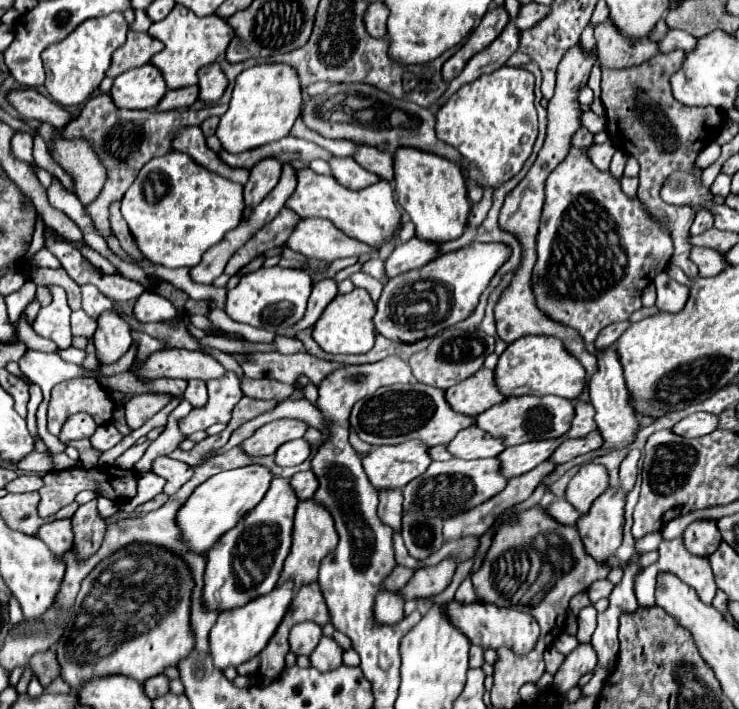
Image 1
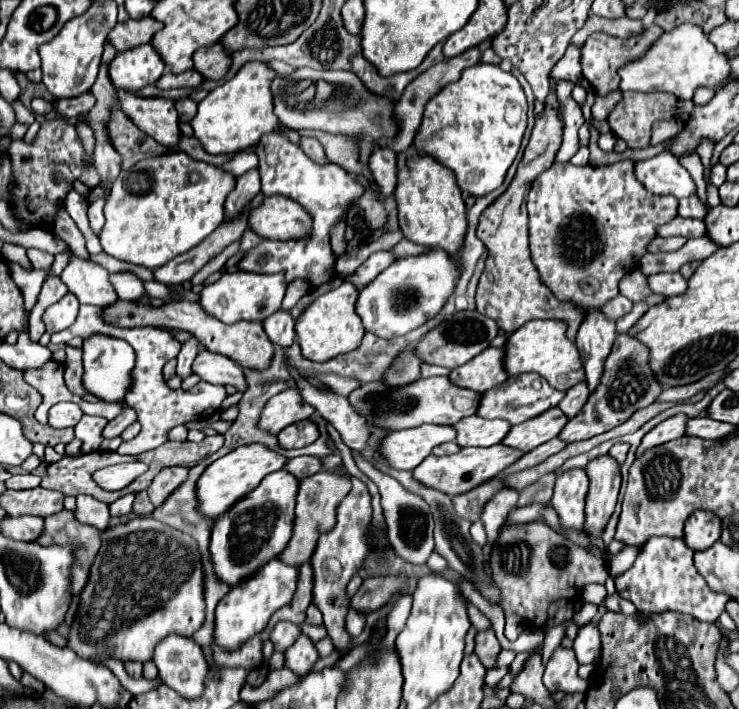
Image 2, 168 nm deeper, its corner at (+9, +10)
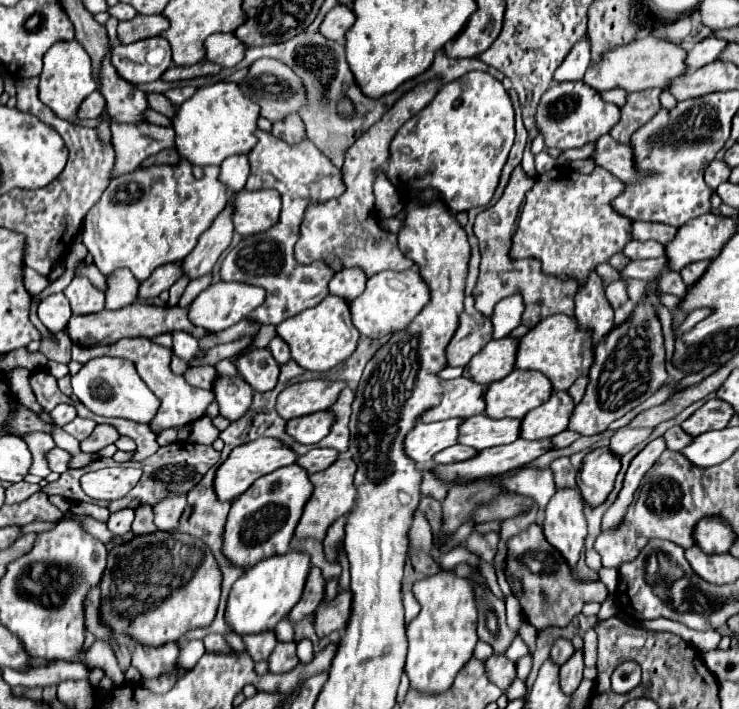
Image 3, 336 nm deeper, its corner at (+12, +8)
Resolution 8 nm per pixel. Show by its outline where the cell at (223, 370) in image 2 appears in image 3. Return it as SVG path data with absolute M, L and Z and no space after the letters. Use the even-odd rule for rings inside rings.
M218 372L212 382L212 390L220 404L220 414L230 422L248 410L254 396L254 390L240 376L222 376Z

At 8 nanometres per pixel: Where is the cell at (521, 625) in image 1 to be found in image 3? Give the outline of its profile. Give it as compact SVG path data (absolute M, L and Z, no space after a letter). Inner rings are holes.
M490 656L488 660L484 660L484 668L486 676L502 690L506 690L516 676L516 666L506 656Z

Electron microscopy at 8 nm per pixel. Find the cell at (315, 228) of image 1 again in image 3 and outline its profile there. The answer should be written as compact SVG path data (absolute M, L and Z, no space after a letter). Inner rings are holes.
M240 190L234 198L234 226L236 232L246 236L270 230L282 210L282 200L276 190L248 192Z

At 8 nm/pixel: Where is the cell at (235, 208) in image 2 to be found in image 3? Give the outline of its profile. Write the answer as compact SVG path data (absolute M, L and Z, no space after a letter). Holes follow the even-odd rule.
M228 202L226 208L216 216L212 226L200 236L196 250L188 254L188 258L182 260L184 274L194 278L200 278L208 272L212 272L218 256L230 246L232 234L234 234L234 222L232 222L232 204Z

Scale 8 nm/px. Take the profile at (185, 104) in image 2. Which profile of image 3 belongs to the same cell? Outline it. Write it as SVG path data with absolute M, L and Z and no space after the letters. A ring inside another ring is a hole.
M148 94L148 102L150 102L150 108L156 110L156 112L160 112L160 114L164 114L168 118L176 116L178 106L172 104L164 94Z

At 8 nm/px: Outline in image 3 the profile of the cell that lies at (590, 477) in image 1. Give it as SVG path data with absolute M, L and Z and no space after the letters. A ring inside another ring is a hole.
M558 488L546 506L544 518L546 540L564 554L566 562L574 568L586 540L584 500L578 488Z

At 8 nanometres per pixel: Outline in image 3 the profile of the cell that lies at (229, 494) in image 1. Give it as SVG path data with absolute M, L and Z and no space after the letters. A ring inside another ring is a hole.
M262 438L250 444L242 444L238 448L234 448L230 452L230 456L218 466L216 476L214 476L214 492L218 496L220 502L230 502L234 498L238 498L240 494L244 494L252 482L264 474L270 474L282 466L290 466L296 462L296 454L292 450L288 450L288 446L284 446L282 442L276 442L274 438Z

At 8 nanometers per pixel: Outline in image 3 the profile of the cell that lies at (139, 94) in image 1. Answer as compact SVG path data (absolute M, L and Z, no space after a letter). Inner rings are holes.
M160 36L112 48L112 66L134 86L158 80L170 64L170 44Z

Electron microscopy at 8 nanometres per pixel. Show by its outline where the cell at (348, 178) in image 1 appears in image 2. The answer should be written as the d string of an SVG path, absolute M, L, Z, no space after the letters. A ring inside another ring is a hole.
M301 136L299 146L301 146L301 150L303 150L311 160L315 160L317 164L325 164L325 162L327 162L325 152L323 152L323 146L319 144L319 140L309 138L309 136Z

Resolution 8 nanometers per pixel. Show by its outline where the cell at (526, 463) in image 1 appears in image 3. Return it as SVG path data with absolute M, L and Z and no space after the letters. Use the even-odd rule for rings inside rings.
M554 392L548 402L544 402L542 406L526 414L526 418L522 420L520 438L542 440L564 432L572 410L574 410L574 404L568 392Z

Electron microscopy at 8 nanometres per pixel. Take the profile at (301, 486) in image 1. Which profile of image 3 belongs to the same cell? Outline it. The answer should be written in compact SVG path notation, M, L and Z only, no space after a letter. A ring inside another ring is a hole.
M316 448L316 450L310 450L308 454L300 456L296 460L298 466L302 466L308 474L314 474L314 472L320 472L324 468L328 468L332 462L336 462L338 458L338 452L332 450L332 448Z

